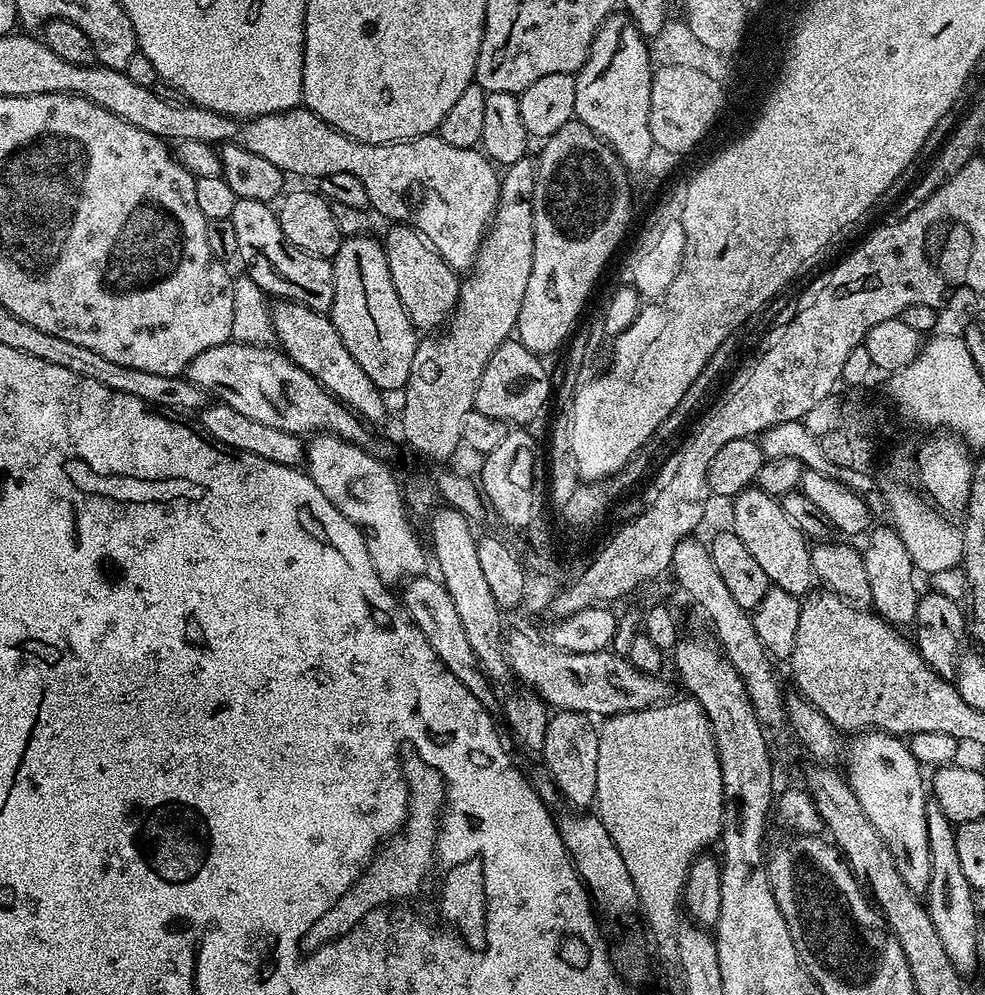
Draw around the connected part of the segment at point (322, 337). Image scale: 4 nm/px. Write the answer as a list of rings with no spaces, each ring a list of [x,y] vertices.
[[[277,299],[270,308],[272,328],[276,332],[276,340],[283,353],[294,363],[306,370],[316,379],[321,387],[340,401],[349,411],[363,418],[369,425],[380,424],[387,414],[384,405],[385,393],[370,382],[366,370],[354,362],[350,350],[342,342],[338,330],[327,315],[310,310],[292,300]]]

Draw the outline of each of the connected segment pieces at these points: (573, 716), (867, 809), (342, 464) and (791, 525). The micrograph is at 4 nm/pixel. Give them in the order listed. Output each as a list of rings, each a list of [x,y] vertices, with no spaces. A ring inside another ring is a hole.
[[[557,711],[556,716],[552,716],[548,720],[548,725],[544,728],[544,738],[542,734],[542,744],[544,740],[544,758],[542,758],[542,764],[548,768],[554,782],[557,784],[557,788],[560,790],[561,797],[567,802],[567,800],[572,804],[570,805],[573,809],[584,810],[593,805],[596,799],[596,788],[597,788],[597,765],[598,765],[598,752],[599,746],[602,743],[601,737],[596,737],[596,732],[591,728],[588,723],[590,723],[589,717],[587,715],[581,714],[579,712],[561,712]]]
[[[879,730],[856,734],[846,744],[848,772],[846,779],[862,810],[878,830],[884,845],[891,852],[899,876],[907,888],[918,896],[929,886],[930,854],[929,834],[926,832],[925,810],[928,805],[926,780],[920,777],[921,765],[910,754],[907,743],[901,737]]]
[[[316,434],[306,444],[308,475],[349,522],[367,533],[364,541],[374,570],[385,584],[396,586],[396,583],[399,585],[425,575],[424,567],[427,564],[429,567],[430,560],[425,545],[423,548],[419,538],[412,533],[413,521],[406,515],[401,481],[396,481],[395,474],[388,467],[385,461],[376,459],[370,451],[337,436]]]
[[[749,486],[737,493],[731,504],[731,531],[742,538],[742,546],[746,546],[750,554],[754,554],[754,562],[758,562],[762,570],[766,570],[768,581],[792,596],[807,597],[813,591],[812,582],[814,583],[810,544],[804,541],[795,522],[784,513],[784,508],[780,505],[783,503],[762,489]]]

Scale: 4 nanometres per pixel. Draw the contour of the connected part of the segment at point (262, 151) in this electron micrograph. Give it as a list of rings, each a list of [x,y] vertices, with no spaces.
[[[303,106],[291,108],[289,112],[275,112],[273,116],[258,116],[247,121],[243,128],[244,148],[266,158],[266,162],[274,162],[281,172],[313,178],[339,172],[354,174],[354,178],[366,186],[366,198],[373,213],[376,211],[378,215],[385,216],[388,222],[408,224],[422,233],[433,250],[454,269],[468,270],[476,263],[476,252],[500,201],[501,173],[483,151],[450,146],[450,142],[443,140],[439,134],[420,136],[417,140],[399,140],[397,144],[364,144],[361,140],[343,136]]]

